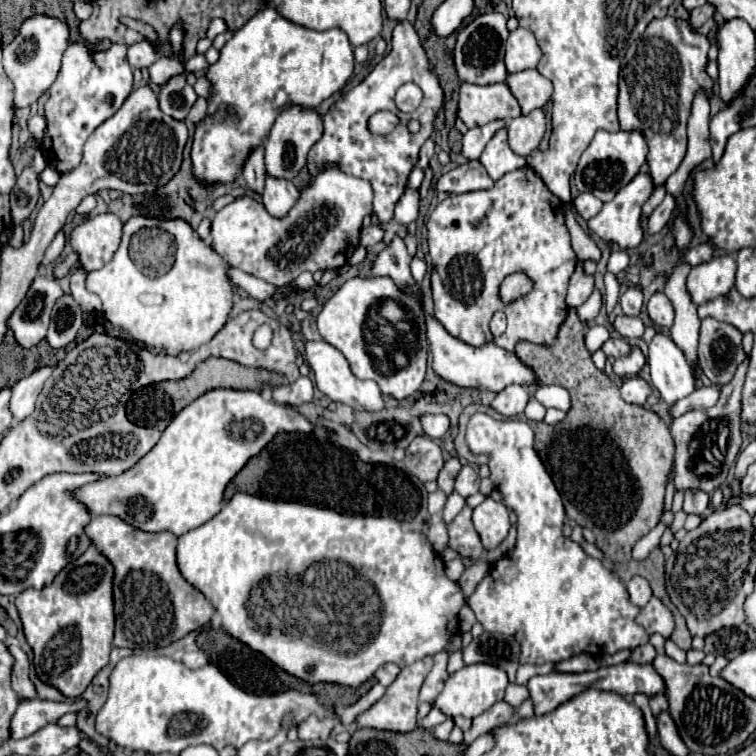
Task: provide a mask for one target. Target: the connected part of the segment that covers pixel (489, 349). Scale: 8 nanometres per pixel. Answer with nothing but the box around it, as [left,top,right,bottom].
[427,316,533,392]

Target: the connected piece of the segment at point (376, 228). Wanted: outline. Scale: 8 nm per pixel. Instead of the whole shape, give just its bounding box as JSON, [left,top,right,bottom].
[361,224,383,246]

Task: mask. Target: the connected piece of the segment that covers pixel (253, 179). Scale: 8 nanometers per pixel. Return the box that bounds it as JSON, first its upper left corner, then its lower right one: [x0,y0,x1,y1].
[243,146,265,194]

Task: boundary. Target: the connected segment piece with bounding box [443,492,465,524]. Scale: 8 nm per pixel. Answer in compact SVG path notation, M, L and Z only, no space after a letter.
M457 492L449 494L447 498L447 504L445 504L445 510L443 510L443 518L445 518L445 524L451 524L453 518L461 512L461 508L465 506L465 500L461 500L461 496L457 496Z

